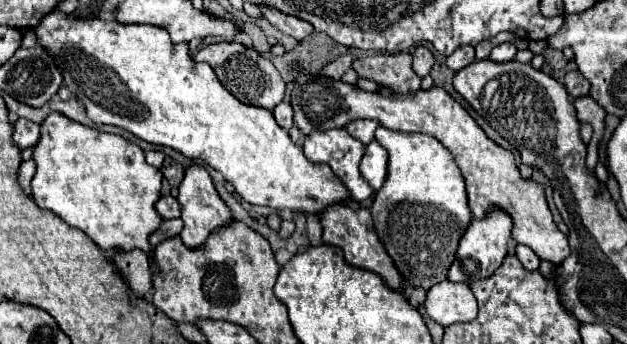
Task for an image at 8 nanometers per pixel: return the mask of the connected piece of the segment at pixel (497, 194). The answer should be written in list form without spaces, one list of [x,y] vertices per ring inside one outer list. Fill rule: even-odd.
[[[300,72],[292,90],[290,104],[294,108],[294,124],[302,130],[302,134],[310,134],[312,130],[342,128],[344,116],[346,122],[358,118],[378,118],[378,122],[390,130],[408,134],[422,132],[438,138],[452,152],[464,180],[468,182],[468,202],[476,218],[484,218],[492,208],[500,208],[514,220],[514,240],[518,244],[530,246],[536,256],[540,256],[540,260],[548,260],[558,266],[570,254],[566,234],[562,234],[552,220],[544,188],[532,178],[522,178],[512,152],[492,142],[476,124],[476,120],[462,108],[462,104],[456,102],[444,88],[434,86],[430,90],[418,90],[414,94],[380,96],[376,92],[362,92],[340,80]]]

